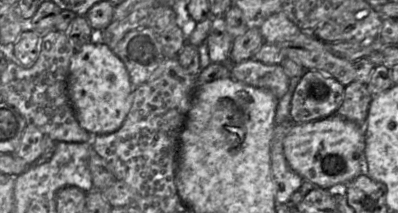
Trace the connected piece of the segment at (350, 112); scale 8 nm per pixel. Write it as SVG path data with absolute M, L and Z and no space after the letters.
M355 80L345 86L344 100L333 115L340 115L355 122L360 127L364 127L365 132L371 101L372 94L369 92L367 84Z

